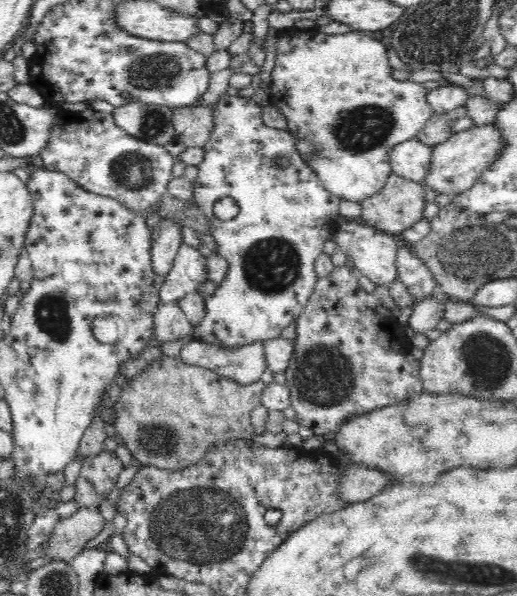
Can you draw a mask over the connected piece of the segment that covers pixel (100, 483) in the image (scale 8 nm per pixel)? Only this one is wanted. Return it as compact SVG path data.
M102 450L81 459L81 472L94 484L96 492L108 493L115 486L124 465L112 451Z

